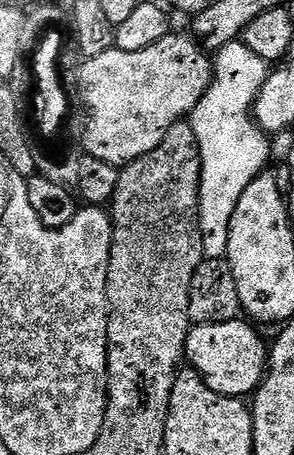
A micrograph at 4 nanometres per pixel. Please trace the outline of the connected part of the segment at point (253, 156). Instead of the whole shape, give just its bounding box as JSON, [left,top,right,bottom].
[190,40,269,260]

